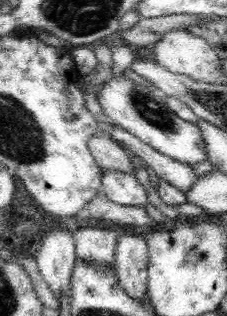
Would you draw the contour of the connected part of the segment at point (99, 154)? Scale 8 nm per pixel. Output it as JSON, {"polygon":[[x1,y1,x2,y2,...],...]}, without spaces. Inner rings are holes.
{"polygon":[[104,134,93,136,88,142,88,150,94,157,98,167,103,172,120,172,128,176,136,176,136,168,131,163,131,156,127,155,118,144,112,142]]}

